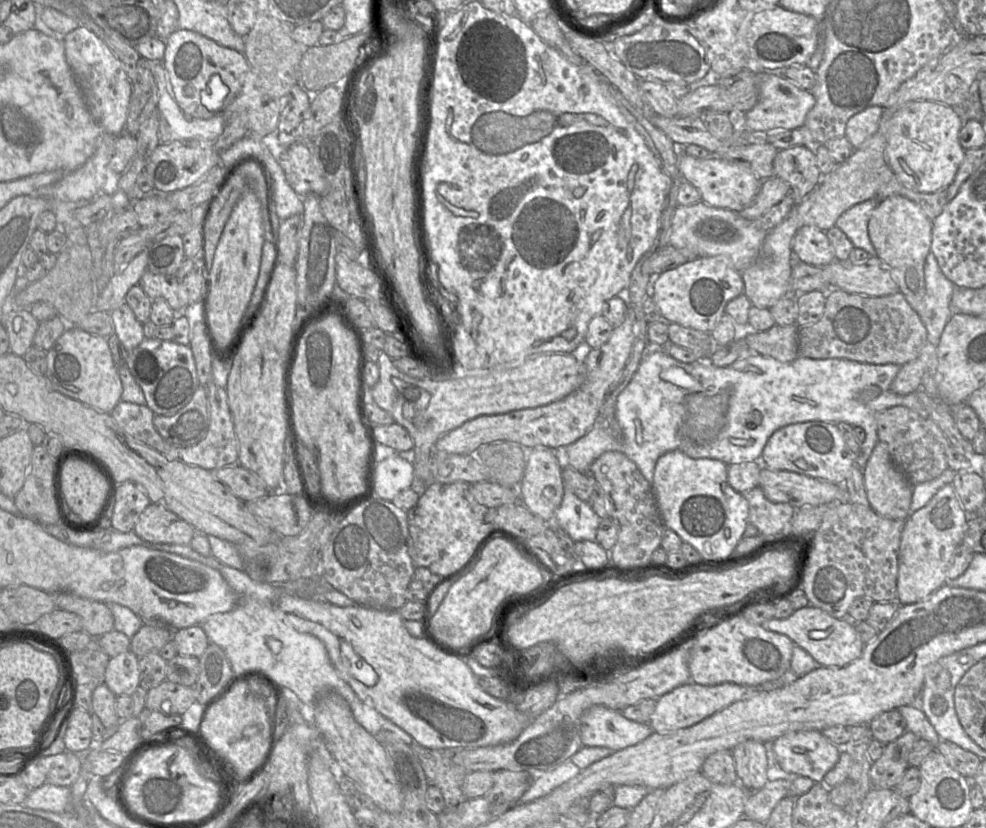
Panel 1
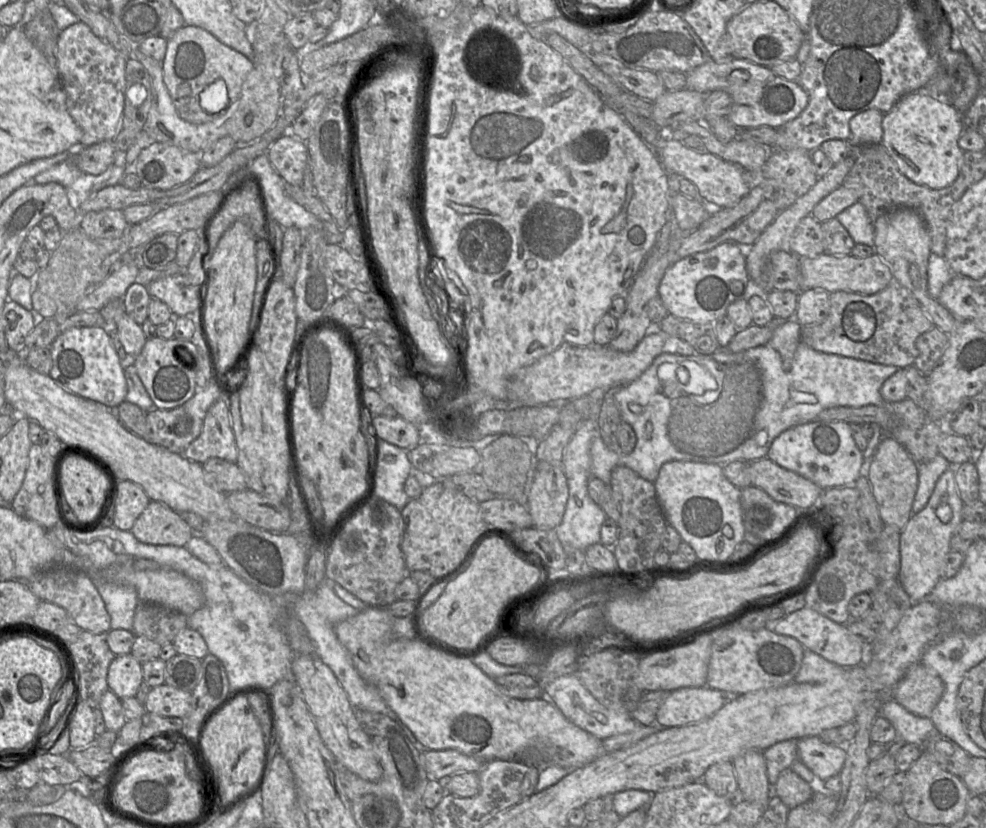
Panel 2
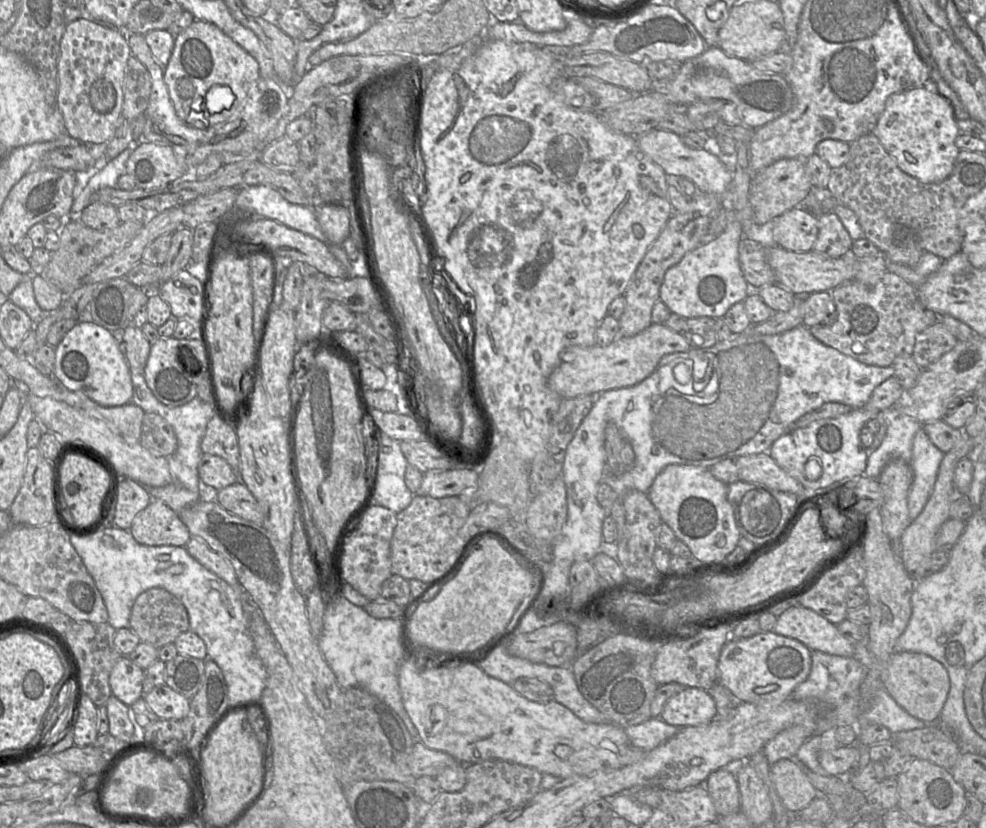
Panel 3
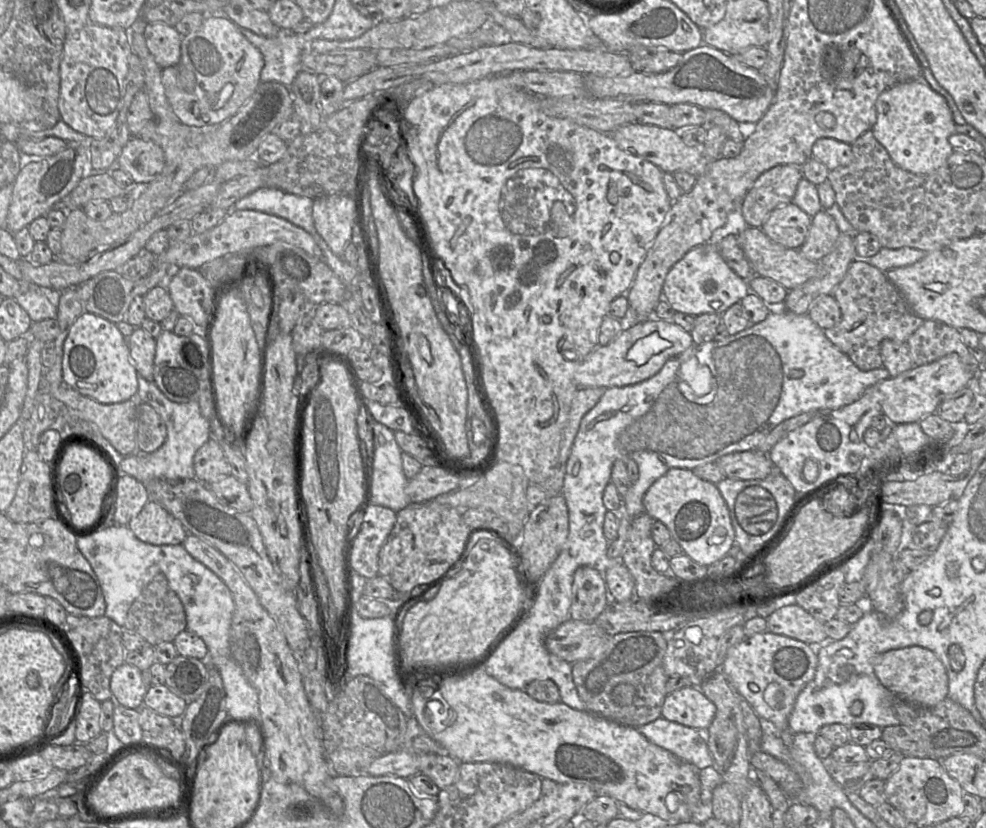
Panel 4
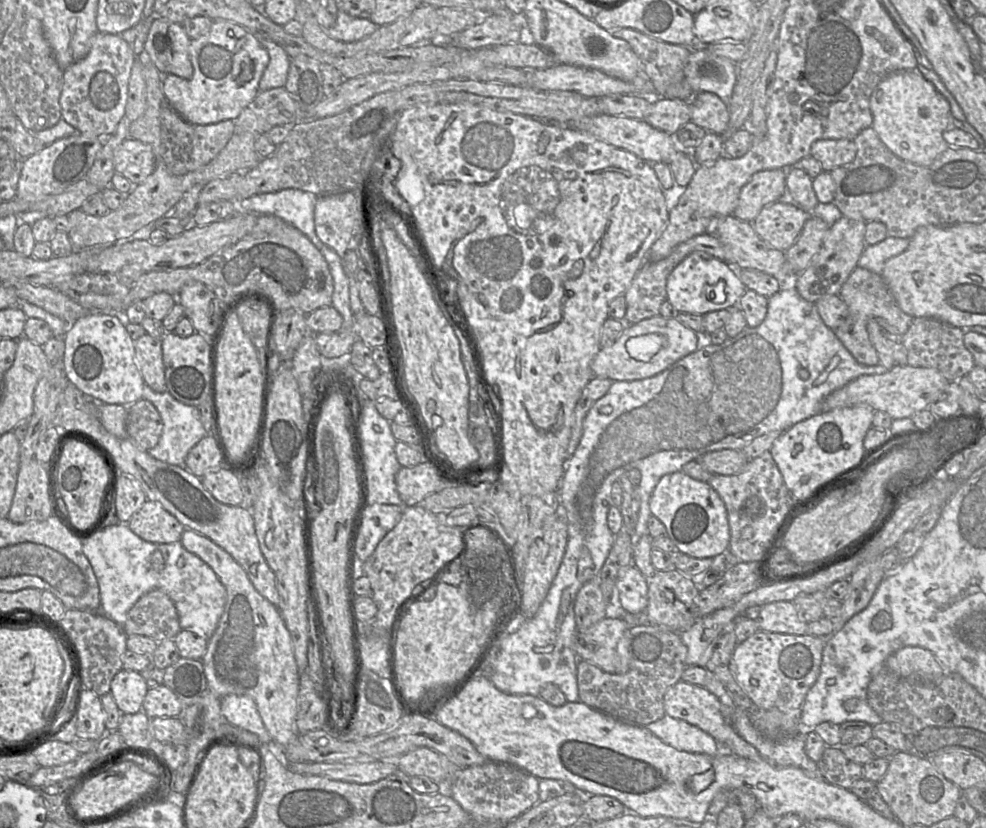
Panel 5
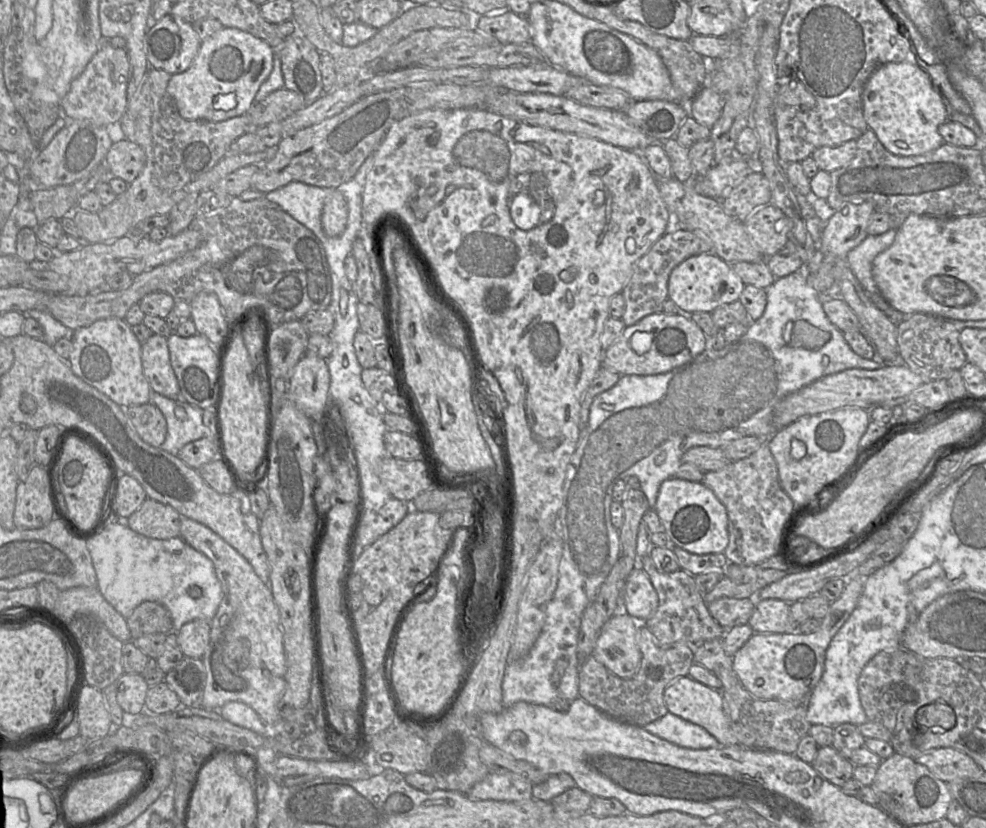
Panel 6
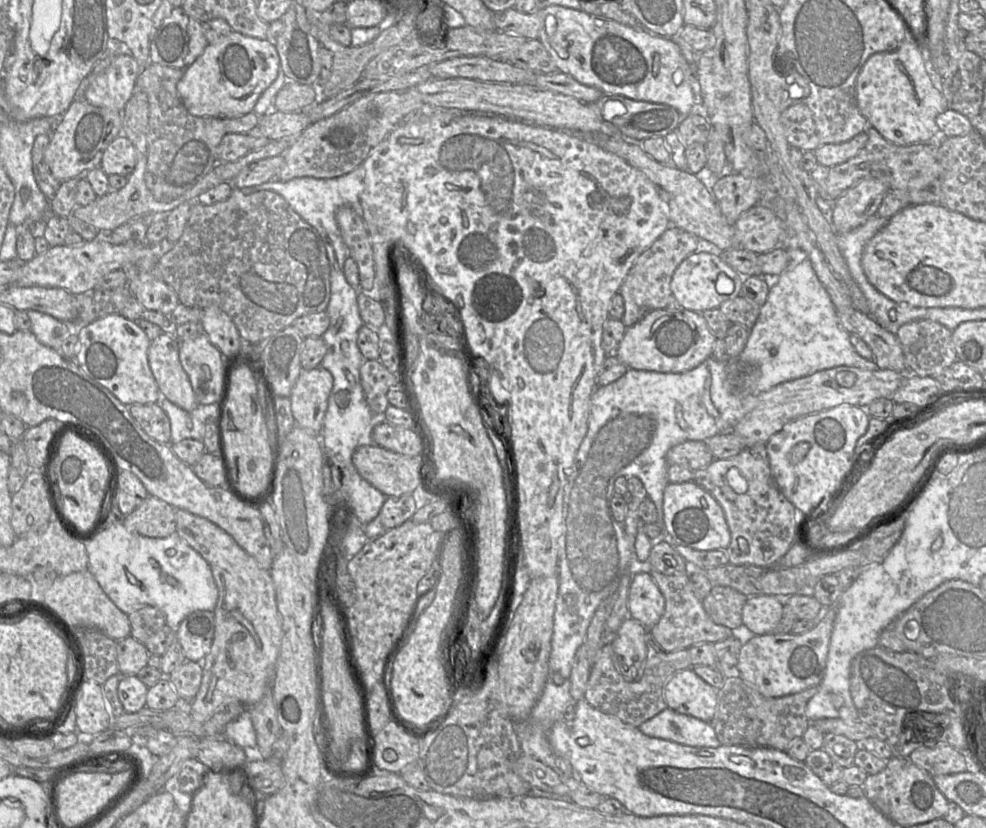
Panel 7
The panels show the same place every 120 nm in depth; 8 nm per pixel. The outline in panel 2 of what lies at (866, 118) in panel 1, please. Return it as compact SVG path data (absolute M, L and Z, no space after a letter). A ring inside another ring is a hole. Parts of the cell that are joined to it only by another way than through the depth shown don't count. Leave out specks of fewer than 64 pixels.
M876 109L866 110L851 118L850 143L853 146L881 144L883 137L882 120L884 114Z

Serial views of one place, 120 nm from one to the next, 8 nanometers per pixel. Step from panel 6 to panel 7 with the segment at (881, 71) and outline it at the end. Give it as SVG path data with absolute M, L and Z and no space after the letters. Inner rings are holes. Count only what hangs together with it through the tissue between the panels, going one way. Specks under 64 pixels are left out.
M910 28L904 29L907 34L901 45L894 51L871 55L861 68L855 85L857 106L867 119L868 126L899 146L939 139L941 131L936 118L948 109L947 100L941 92L940 77L928 65L925 32L919 42L910 33Z

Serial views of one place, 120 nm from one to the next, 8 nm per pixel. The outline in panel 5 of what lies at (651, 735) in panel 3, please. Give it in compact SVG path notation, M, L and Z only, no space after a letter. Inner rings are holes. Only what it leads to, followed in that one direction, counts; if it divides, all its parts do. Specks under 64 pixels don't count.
M667 714L645 726L651 733L678 751L716 756L722 746L707 732Z

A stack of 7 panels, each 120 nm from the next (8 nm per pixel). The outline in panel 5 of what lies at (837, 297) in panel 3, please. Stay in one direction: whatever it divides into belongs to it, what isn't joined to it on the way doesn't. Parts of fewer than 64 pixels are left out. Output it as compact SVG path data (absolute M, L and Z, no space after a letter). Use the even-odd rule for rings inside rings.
M857 266L851 272L843 284L839 296L848 306L848 317L841 326L834 330L835 335L858 363L865 366L878 365L878 354L869 339L867 331L868 321L874 317L884 318L900 335L903 335L909 329L914 317L905 313L899 307L880 274L860 266Z

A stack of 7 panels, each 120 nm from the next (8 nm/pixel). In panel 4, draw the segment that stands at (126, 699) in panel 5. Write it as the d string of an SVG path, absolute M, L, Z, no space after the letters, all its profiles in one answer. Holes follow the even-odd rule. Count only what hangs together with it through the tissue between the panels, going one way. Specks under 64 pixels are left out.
M124 662L112 673L110 691L116 704L139 710L143 706L147 692L142 672L137 667Z

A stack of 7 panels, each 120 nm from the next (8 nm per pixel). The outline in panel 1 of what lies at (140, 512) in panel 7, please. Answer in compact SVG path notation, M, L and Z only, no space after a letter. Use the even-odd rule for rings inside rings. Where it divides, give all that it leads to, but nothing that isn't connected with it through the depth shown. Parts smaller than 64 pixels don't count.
M151 503L139 516L133 532L149 543L189 545L197 533L165 505Z

